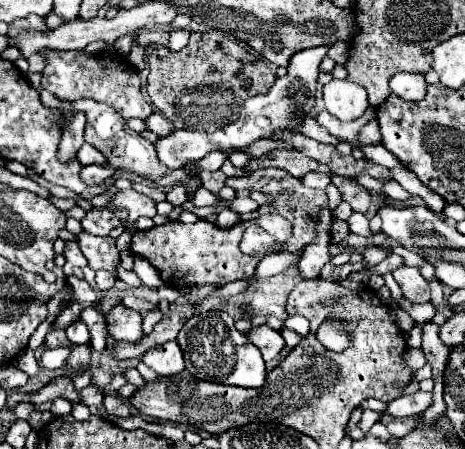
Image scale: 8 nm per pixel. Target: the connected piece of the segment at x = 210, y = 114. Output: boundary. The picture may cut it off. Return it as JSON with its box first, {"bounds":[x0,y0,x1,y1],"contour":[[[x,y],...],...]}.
{"bounds":[148,31,276,133],"contour":[[[192,31],[190,43],[180,51],[158,47],[148,57],[148,95],[158,111],[174,125],[174,129],[214,133],[238,119],[238,111],[248,97],[268,93],[276,81],[270,67],[246,43],[230,39],[222,33]]]}

